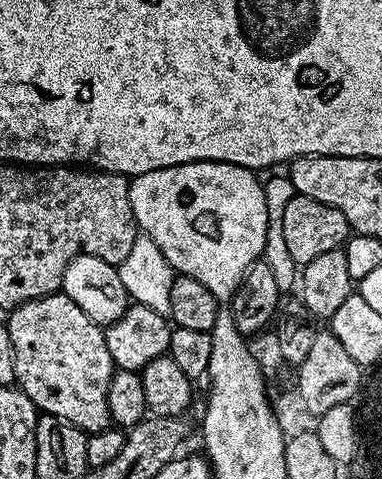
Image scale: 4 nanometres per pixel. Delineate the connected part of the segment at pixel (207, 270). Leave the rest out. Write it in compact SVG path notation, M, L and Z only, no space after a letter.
M202 159L200 163L182 163L172 167L153 169L149 173L141 173L130 180L129 205L133 209L135 226L139 228L142 234L147 235L153 241L157 241L157 249L161 249L161 253L165 253L165 261L169 261L172 272L196 279L201 285L205 285L205 288L209 289L218 301L230 300L235 290L241 285L243 278L247 276L248 269L264 258L263 250L267 247L267 195L263 192L263 187L255 175L258 174L250 167Z

